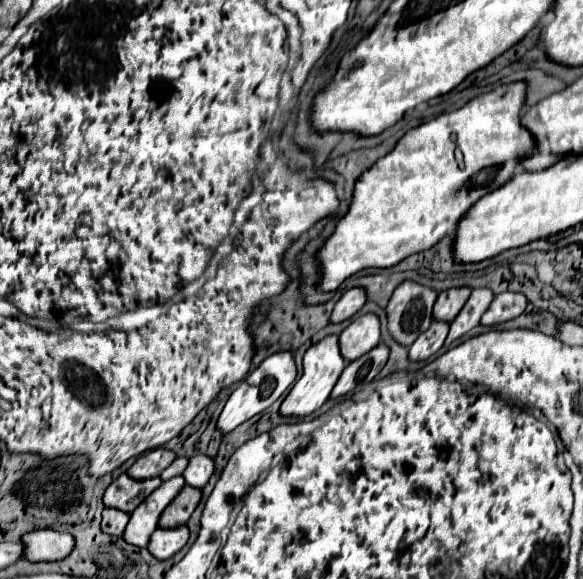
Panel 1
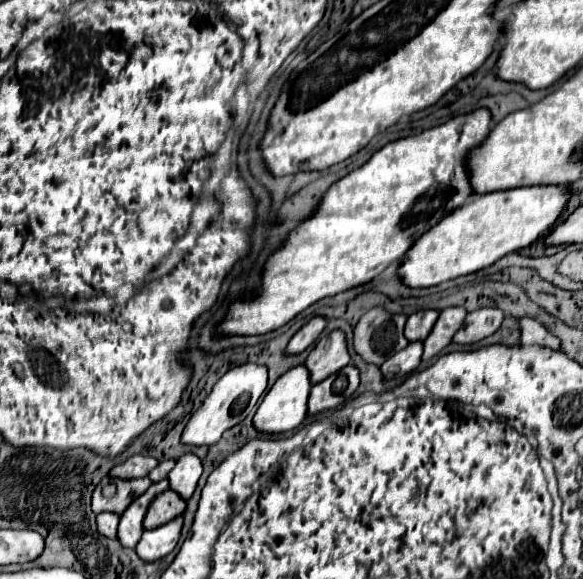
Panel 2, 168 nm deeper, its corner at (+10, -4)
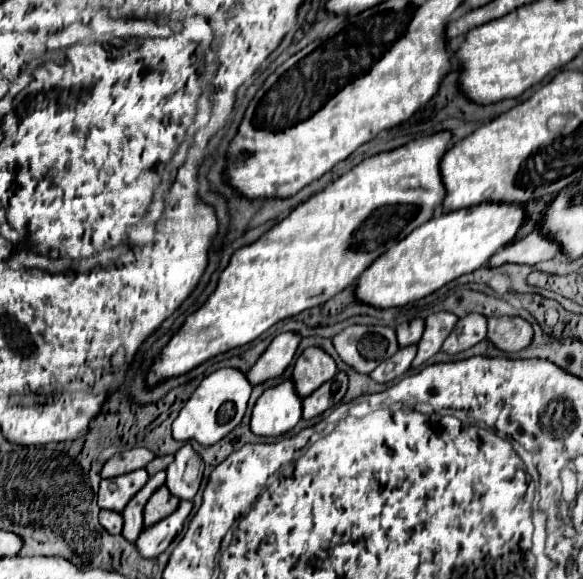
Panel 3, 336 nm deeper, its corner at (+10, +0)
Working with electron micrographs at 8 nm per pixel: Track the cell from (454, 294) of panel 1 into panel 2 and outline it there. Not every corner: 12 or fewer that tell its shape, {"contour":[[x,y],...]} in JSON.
{"contour":[[439,311],[413,313],[405,323],[405,339],[425,341]]}

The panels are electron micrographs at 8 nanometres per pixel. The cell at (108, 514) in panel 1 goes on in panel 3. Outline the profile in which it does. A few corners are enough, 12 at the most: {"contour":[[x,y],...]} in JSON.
{"contour":[[101,511],[101,523],[111,535],[121,533],[123,517],[117,511]]}

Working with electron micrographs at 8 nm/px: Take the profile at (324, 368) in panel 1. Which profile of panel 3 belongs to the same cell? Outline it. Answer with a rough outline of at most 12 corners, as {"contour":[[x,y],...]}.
{"contour":[[293,379],[263,391],[251,415],[251,431],[279,437],[301,419]]}

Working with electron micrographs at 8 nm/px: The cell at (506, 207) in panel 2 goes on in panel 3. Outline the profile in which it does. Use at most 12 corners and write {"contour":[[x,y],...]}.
{"contour":[[525,207],[443,211],[359,277],[387,309],[483,267],[513,241]]}

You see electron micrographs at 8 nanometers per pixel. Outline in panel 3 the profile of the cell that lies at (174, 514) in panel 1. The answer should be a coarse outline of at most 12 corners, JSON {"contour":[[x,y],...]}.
{"contour":[[165,485],[145,505],[145,525],[165,519],[179,499]]}

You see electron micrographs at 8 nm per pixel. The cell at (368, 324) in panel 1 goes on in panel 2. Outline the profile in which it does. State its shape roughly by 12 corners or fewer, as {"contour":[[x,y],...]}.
{"contour":[[345,335],[321,337],[305,359],[311,385],[349,363]]}

